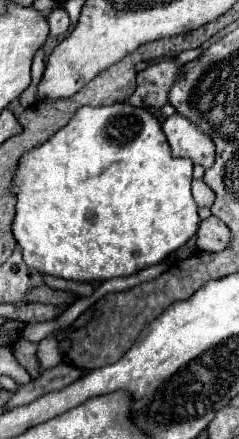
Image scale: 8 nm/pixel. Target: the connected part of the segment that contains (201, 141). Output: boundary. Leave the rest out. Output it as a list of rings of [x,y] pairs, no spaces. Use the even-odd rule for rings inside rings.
[[[174,114],[162,124],[166,140],[172,148],[172,156],[190,158],[194,164],[210,168],[214,164],[214,142],[186,116]]]

